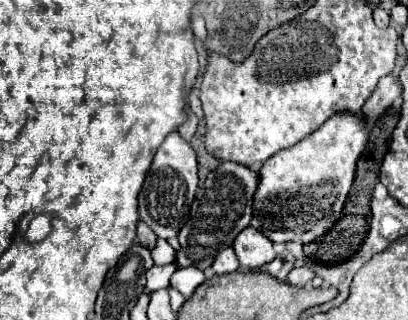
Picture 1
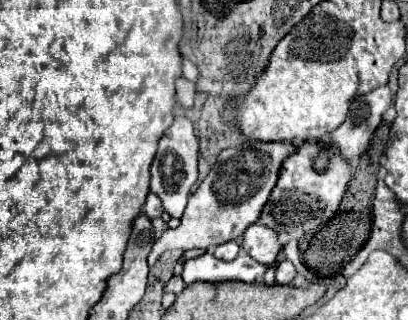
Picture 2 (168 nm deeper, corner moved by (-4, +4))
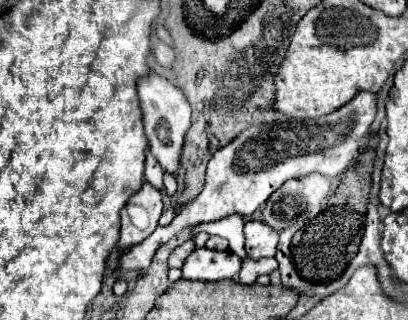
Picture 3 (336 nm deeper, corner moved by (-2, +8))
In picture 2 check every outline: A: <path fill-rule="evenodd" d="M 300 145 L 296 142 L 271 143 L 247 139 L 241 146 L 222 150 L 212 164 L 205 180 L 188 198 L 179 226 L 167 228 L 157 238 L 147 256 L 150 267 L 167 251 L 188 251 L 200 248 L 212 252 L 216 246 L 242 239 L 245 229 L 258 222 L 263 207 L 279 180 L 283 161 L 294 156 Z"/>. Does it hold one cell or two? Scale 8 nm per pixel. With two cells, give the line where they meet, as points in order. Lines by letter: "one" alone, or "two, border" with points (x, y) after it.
A: one

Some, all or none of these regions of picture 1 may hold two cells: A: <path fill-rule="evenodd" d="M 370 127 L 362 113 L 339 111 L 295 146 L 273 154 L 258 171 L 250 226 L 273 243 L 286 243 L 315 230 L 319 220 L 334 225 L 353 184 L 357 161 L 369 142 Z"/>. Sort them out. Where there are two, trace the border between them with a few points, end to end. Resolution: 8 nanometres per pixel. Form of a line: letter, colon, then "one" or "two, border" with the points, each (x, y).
A: one

